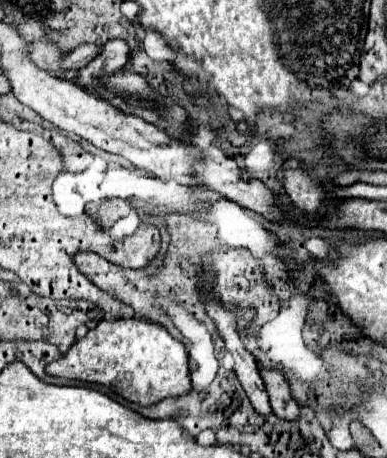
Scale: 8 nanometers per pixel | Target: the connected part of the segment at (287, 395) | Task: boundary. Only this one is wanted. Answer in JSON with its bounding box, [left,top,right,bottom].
[259,365,299,421]

